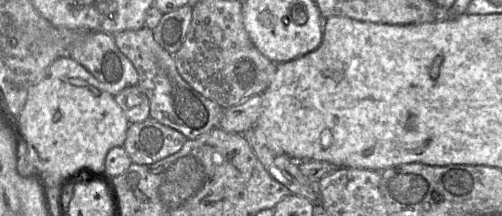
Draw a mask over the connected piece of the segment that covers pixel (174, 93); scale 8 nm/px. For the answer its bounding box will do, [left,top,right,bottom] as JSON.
[113,26,224,139]

